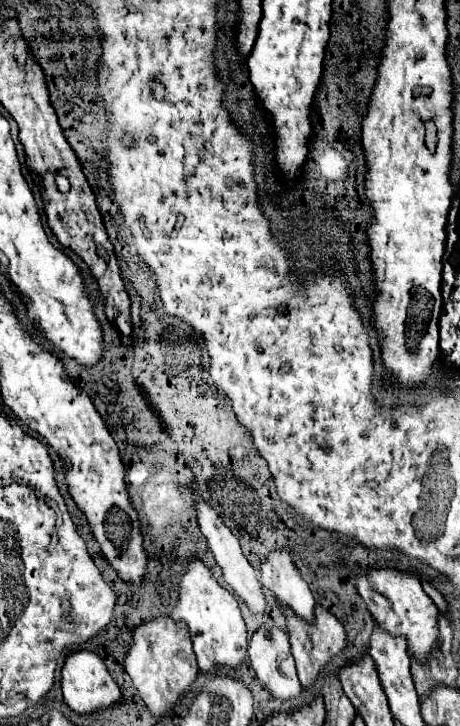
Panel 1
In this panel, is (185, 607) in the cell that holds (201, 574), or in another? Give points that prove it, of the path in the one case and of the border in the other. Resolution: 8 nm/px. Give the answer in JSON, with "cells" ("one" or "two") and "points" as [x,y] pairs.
{"cells":"one","points":[[195,591]]}

